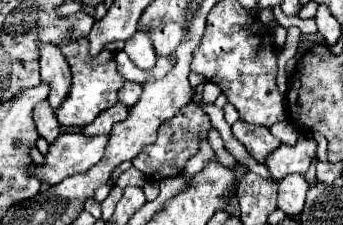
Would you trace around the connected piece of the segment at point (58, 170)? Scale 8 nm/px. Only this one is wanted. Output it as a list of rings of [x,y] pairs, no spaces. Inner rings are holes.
[[[60,134],[44,156],[44,164],[30,162],[28,174],[54,186],[68,176],[86,174],[102,156],[106,136],[88,138],[84,134]]]

